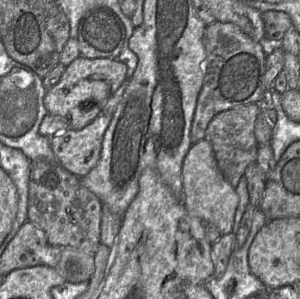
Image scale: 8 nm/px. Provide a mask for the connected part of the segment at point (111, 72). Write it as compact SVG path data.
M79 56L65 68L59 82L46 91L43 102L48 114L65 119L69 129L83 129L100 115L103 105L126 80L127 68L117 59Z

